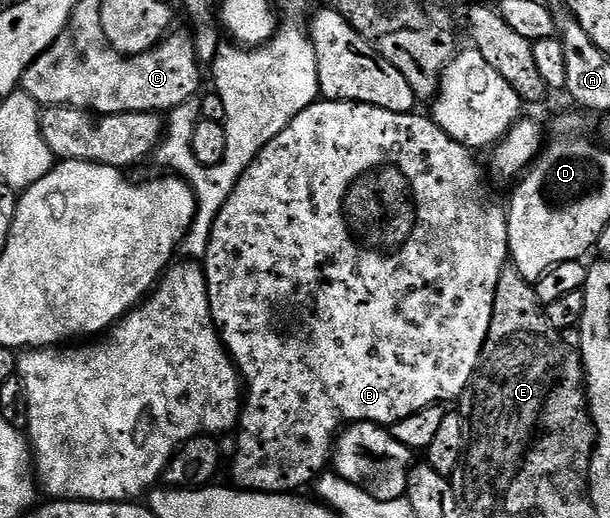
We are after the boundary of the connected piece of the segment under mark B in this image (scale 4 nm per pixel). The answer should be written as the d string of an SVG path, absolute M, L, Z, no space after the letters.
M319 99L303 112L250 163L236 182L228 202L216 214L204 271L210 313L218 327L218 337L238 367L244 381L244 403L237 425L233 483L247 492L294 494L305 484L313 485L327 471L336 447L336 437L344 425L380 424L393 426L397 420L416 414L428 406L454 400L471 387L474 372L492 322L496 282L510 260L507 209L490 197L482 185L482 172L474 161L475 153L456 142L429 115L393 112L371 104L353 104L350 100Z

